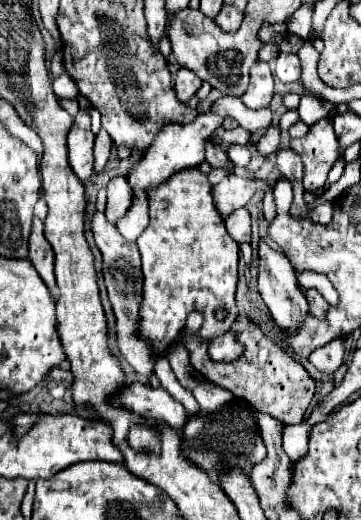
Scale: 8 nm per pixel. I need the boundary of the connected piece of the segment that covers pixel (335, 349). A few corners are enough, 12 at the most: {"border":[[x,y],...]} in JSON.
{"border":[[344,339],[316,349],[308,361],[334,373],[344,361]]}

